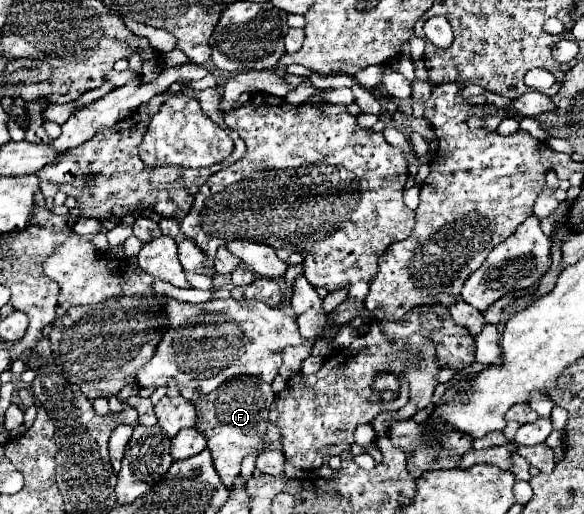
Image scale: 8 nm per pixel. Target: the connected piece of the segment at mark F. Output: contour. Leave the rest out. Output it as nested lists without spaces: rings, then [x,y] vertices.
[[[242,376],[230,378],[230,382],[218,386],[218,390],[208,394],[208,398],[196,402],[196,430],[206,436],[214,468],[226,488],[232,488],[234,478],[240,474],[240,462],[244,460],[244,456],[264,452],[268,410],[272,406],[272,400],[274,392],[270,384],[258,382],[258,378]]]

